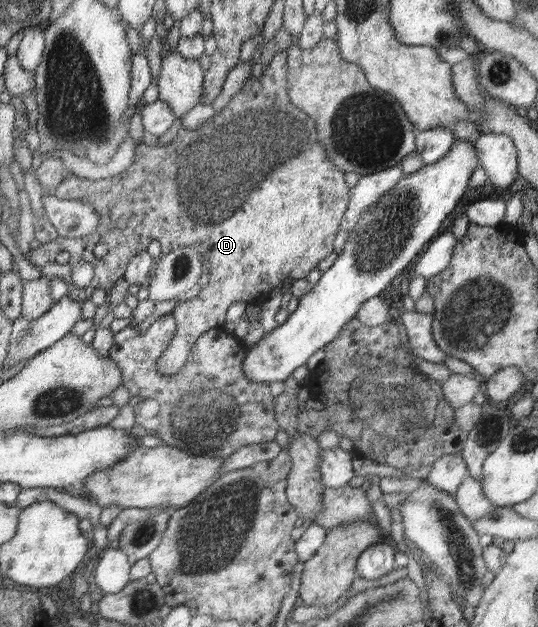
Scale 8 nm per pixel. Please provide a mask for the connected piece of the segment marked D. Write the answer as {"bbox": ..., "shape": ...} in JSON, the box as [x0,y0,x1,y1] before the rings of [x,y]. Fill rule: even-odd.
{"bbox":[25,49,350,374],"shape":[[[281,49],[266,66],[261,78],[247,79],[240,92],[206,126],[195,131],[182,128],[177,137],[166,145],[137,144],[133,164],[121,173],[95,180],[79,176],[64,178],[54,195],[61,200],[79,200],[92,204],[99,215],[97,228],[82,238],[59,236],[49,243],[43,243],[38,249],[31,249],[25,255],[41,272],[41,278],[61,278],[68,283],[67,296],[83,302],[89,300],[97,289],[109,291],[124,276],[132,256],[147,250],[147,245],[153,240],[159,240],[163,252],[177,247],[191,247],[200,252],[203,261],[209,264],[209,283],[197,297],[179,301],[171,312],[176,317],[176,337],[169,344],[168,351],[160,357],[161,374],[180,372],[204,332],[232,326],[229,322],[229,308],[233,308],[233,304],[257,304],[257,300],[265,304],[271,291],[283,280],[291,282],[306,278],[323,258],[333,252],[335,234],[348,207],[350,186],[345,169],[341,169],[328,156],[328,150],[321,144],[316,120],[293,104],[292,96],[289,96],[288,76],[288,52]],[[99,242],[105,242],[108,246],[107,254],[102,258],[93,254],[93,248]],[[59,252],[69,252],[67,264],[61,265],[55,261],[55,254]],[[80,260],[92,264],[94,270],[91,282],[83,288],[72,282],[72,265]]]}

